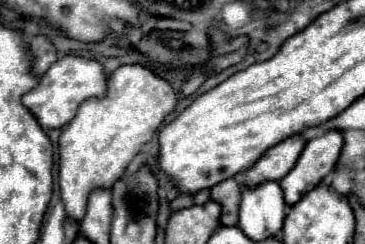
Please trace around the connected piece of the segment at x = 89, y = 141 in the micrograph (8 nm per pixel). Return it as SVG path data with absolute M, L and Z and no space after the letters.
M121 66L109 76L107 94L103 98L89 98L79 106L77 116L59 136L59 188L69 220L79 222L83 218L91 190L111 188L139 150L153 138L177 100L193 94L203 82L205 76L195 70L185 80L181 94L177 94L165 80L157 78L145 66Z

